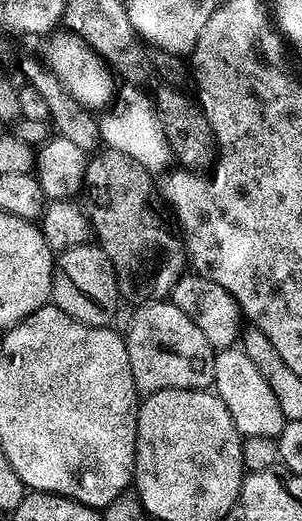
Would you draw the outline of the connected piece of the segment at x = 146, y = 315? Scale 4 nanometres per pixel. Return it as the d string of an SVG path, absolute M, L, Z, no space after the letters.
M148 300L143 306L137 307L130 321L130 327L124 332L128 348L128 364L132 364L134 386L143 395L154 394L164 388L180 388L181 390L210 390L214 384L214 347L204 340L204 332L180 312L173 302Z

